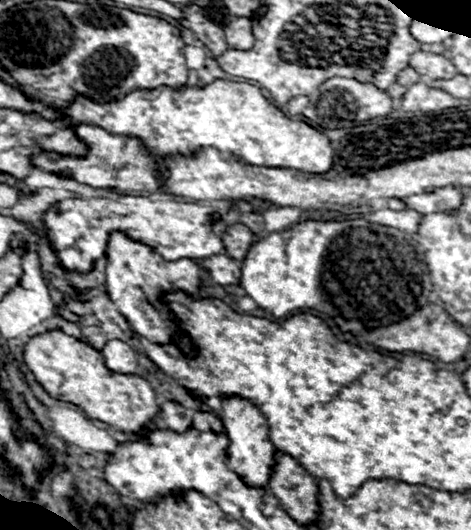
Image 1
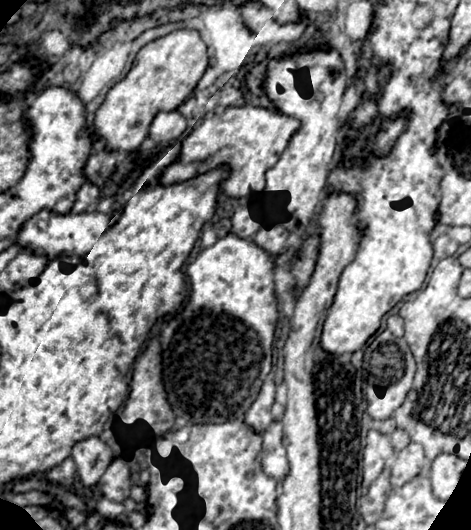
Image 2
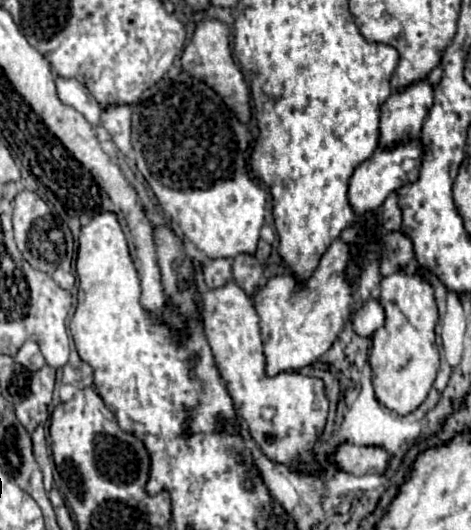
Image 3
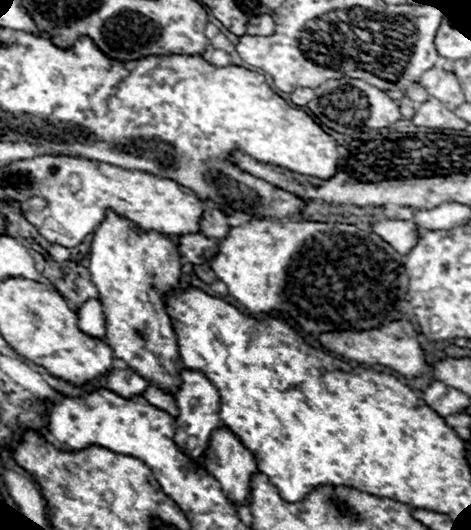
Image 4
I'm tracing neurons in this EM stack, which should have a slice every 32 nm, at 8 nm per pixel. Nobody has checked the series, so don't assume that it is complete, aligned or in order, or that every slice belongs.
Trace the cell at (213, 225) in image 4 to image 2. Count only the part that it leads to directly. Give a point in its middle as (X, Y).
(273, 240)

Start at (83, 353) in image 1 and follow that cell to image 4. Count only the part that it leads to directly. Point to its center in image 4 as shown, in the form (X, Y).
(32, 317)

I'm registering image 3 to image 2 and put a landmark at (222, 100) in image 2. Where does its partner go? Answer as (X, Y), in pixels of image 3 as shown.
(339, 348)

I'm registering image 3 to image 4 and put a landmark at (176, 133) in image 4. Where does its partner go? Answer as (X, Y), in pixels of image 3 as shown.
(168, 361)

